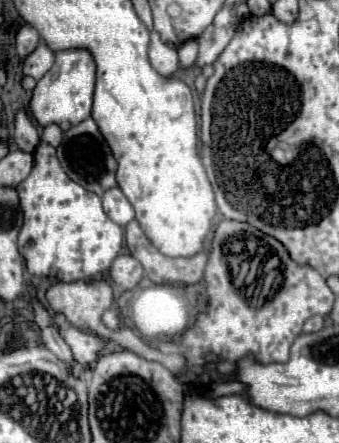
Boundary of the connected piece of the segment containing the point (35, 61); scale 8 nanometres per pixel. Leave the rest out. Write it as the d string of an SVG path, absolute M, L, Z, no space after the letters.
M40 41L38 49L34 49L34 53L30 53L24 59L24 75L30 75L38 81L52 67L52 63L54 63L54 51L44 41Z

